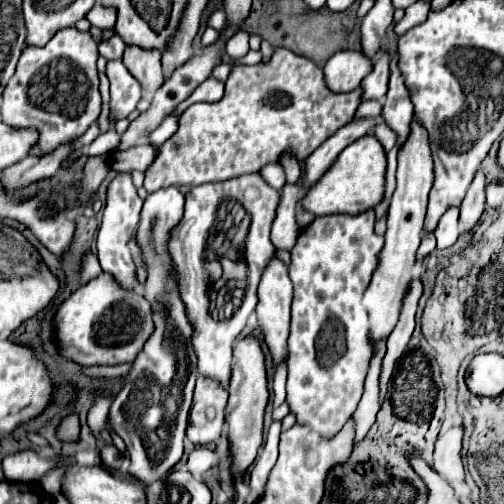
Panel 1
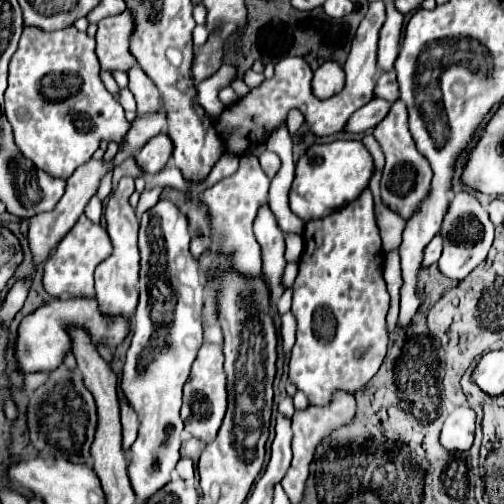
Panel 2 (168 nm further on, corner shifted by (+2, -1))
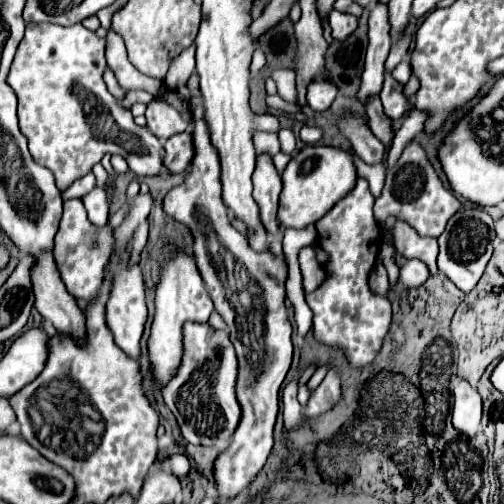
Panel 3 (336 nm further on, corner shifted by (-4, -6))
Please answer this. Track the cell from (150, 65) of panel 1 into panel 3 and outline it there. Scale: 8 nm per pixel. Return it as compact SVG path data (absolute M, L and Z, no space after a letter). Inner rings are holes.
M152 101L148 105L148 111L146 111L146 127L158 137L158 139L170 139L172 135L176 133L182 133L188 123L182 119L182 115L172 109L170 105L166 103L160 103L160 101Z

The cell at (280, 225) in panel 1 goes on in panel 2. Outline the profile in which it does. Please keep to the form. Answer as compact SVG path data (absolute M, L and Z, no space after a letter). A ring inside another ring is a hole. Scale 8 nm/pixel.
M288 232L284 236L284 242L286 242L286 260L288 262L296 262L300 258L300 254L302 254L302 248L304 248L302 236Z

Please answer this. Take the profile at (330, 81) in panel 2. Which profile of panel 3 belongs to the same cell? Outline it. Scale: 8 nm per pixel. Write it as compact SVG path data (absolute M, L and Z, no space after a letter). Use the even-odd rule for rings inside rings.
M318 79L318 81L312 81L308 85L306 101L308 101L308 105L310 105L312 111L326 111L332 105L332 101L336 99L336 95L338 95L336 85Z

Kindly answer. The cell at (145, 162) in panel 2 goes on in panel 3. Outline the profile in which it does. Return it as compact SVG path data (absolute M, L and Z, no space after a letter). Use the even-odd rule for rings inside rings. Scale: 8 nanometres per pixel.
M188 129L188 133L178 133L174 137L170 137L164 145L166 149L166 157L164 157L164 165L172 171L172 173L184 173L190 167L192 155L194 155L194 147L192 147L192 131Z

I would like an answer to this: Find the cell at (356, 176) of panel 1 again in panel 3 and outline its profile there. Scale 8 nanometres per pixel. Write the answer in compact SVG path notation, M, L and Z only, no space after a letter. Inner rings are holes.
M306 145L286 165L282 183L284 187L278 203L278 223L286 229L304 229L322 219L326 211L354 187L356 167L348 151L326 145Z

